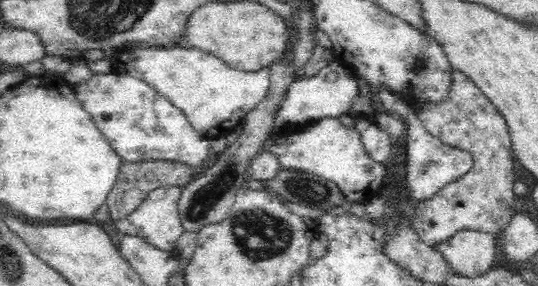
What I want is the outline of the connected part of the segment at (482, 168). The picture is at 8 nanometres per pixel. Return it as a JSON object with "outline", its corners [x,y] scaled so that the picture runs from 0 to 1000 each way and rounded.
{"outline":[[[840,238],[835,318],[825,343],[809,367],[781,367],[773,399],[790,451],[825,503],[875,524],[883,577],[874,601],[829,640],[807,685],[779,699],[768,738],[757,745],[779,829],[803,867],[857,804],[926,818],[961,748],[952,657],[955,528],[939,406],[868,259],[846,238]]]}

